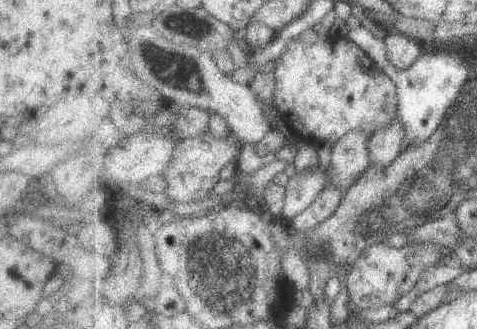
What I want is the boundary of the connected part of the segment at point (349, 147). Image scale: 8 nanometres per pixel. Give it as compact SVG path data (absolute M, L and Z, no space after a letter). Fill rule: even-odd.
M355 130L334 146L331 160L333 174L331 188L347 193L361 181L371 167L369 142L372 137L363 130Z

